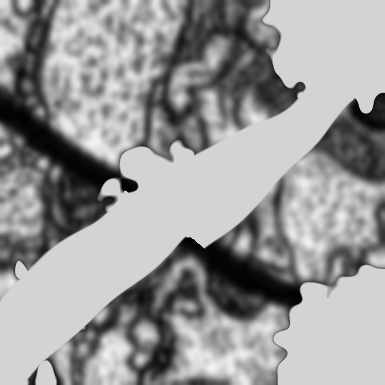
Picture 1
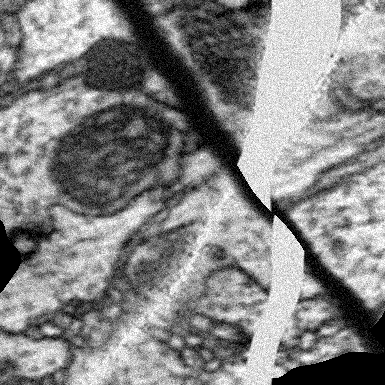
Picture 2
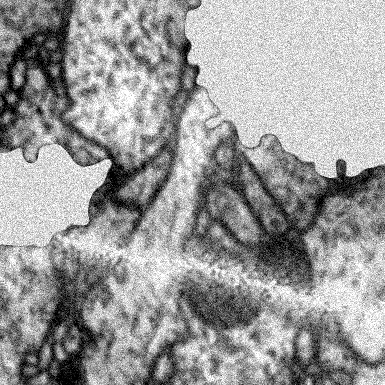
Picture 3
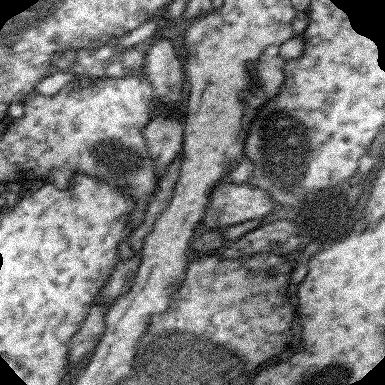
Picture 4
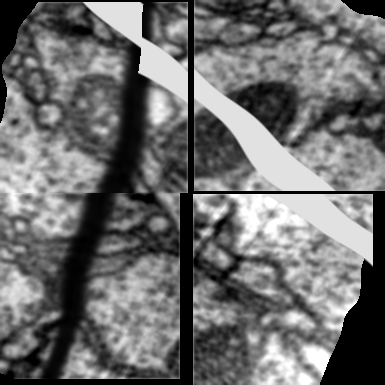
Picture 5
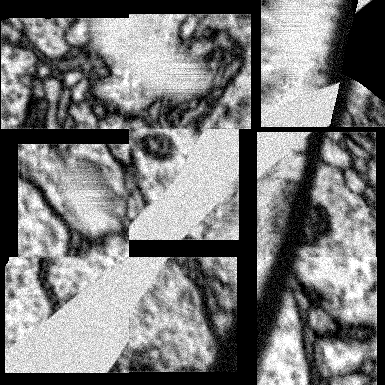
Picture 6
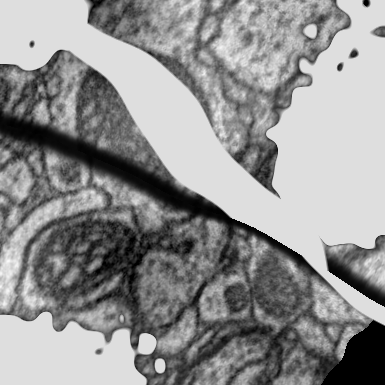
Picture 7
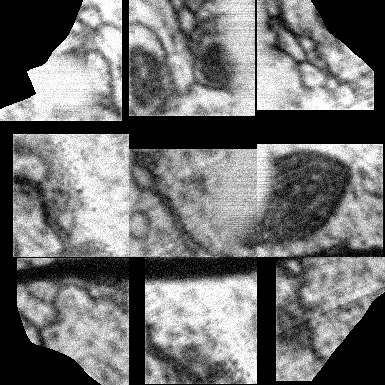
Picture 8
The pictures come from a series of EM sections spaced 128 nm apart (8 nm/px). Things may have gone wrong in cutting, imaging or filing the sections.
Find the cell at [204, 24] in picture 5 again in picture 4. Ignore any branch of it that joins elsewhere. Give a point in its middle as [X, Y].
[133, 59]

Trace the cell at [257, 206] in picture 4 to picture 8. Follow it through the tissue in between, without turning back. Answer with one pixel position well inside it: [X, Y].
[275, 188]

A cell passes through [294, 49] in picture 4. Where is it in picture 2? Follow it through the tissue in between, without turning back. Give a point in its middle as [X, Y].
[23, 244]

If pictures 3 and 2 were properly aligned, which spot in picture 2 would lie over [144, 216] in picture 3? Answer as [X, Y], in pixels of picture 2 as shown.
[184, 202]

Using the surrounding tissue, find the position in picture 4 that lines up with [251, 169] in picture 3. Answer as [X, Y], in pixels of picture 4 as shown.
[225, 258]

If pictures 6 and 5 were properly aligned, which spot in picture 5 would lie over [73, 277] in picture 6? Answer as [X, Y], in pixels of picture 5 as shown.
[154, 345]

